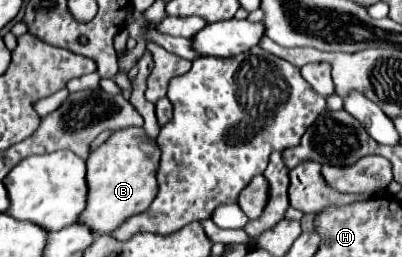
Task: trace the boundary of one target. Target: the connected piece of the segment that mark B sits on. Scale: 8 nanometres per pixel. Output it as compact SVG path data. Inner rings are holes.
M124 128L114 132L100 148L96 148L86 160L88 172L88 198L86 208L78 216L80 224L86 224L96 236L110 236L128 218L146 210L158 192L156 168L160 162L160 148L146 135L138 135L142 128Z

